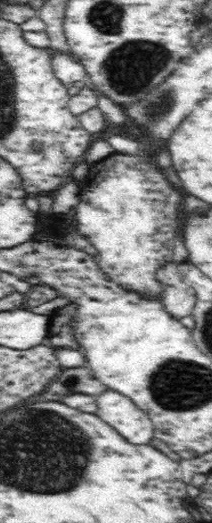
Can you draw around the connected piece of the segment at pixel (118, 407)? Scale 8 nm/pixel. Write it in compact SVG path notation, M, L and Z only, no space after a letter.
M107 388L102 394L96 395L96 402L97 415L114 426L128 442L148 444L154 436L154 426L150 422L152 418L142 414L131 398Z

